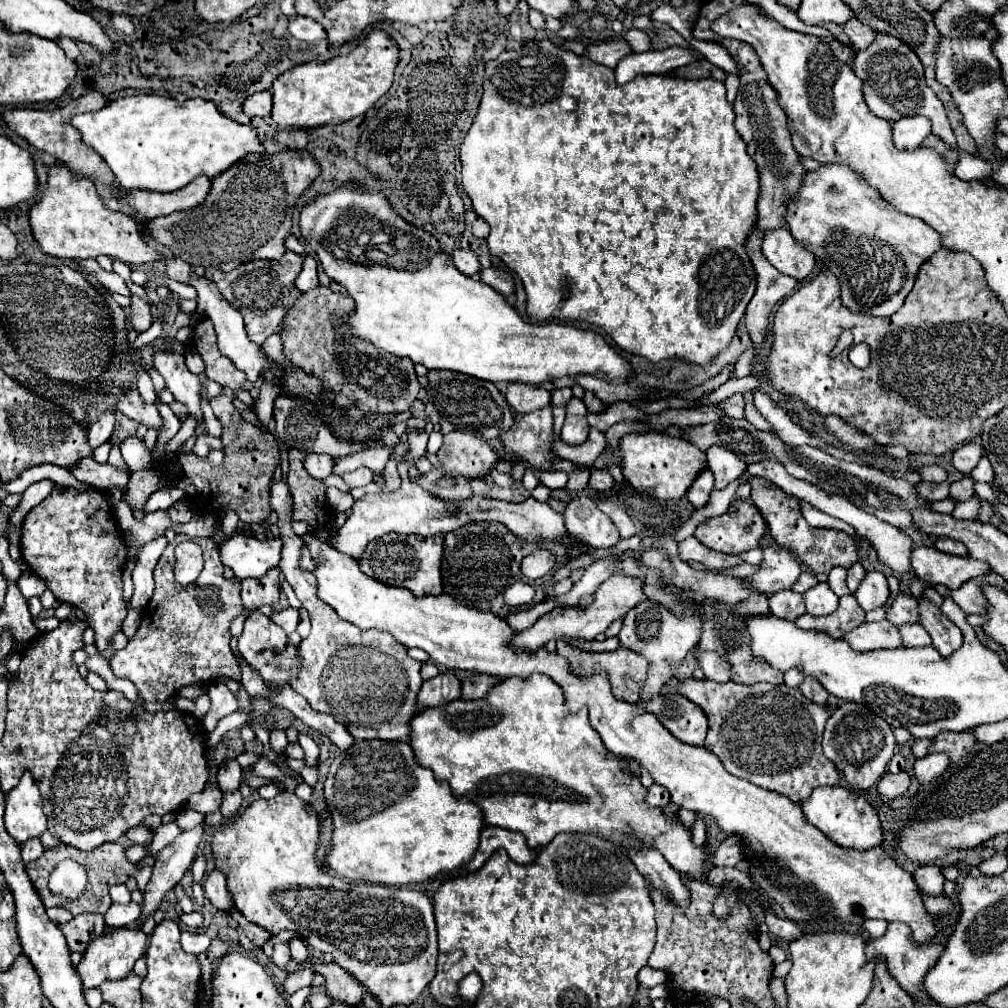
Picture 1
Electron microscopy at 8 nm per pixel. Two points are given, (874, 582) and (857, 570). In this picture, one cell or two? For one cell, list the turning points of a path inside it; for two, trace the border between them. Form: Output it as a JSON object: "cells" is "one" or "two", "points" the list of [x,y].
{"cells":"two","points":[[854,594],[857,592],[857,589],[859,588],[861,581],[863,581],[863,579],[865,578],[867,571]]}

